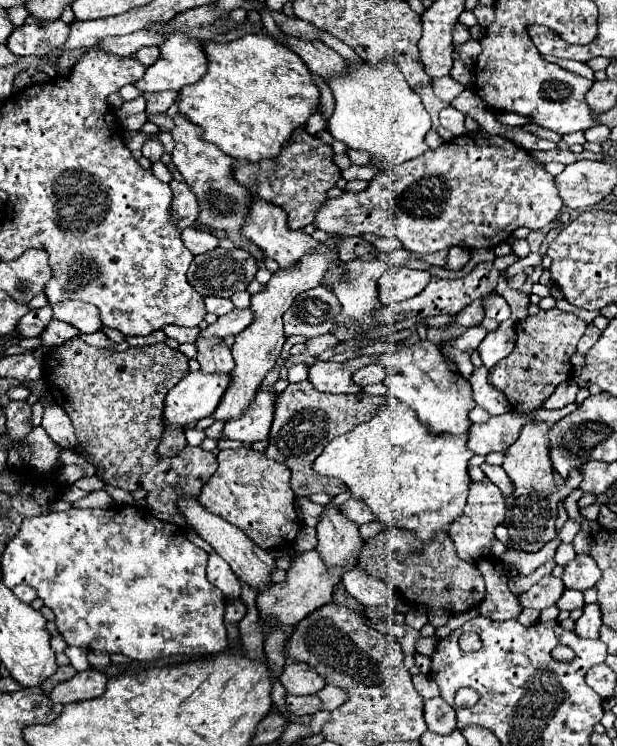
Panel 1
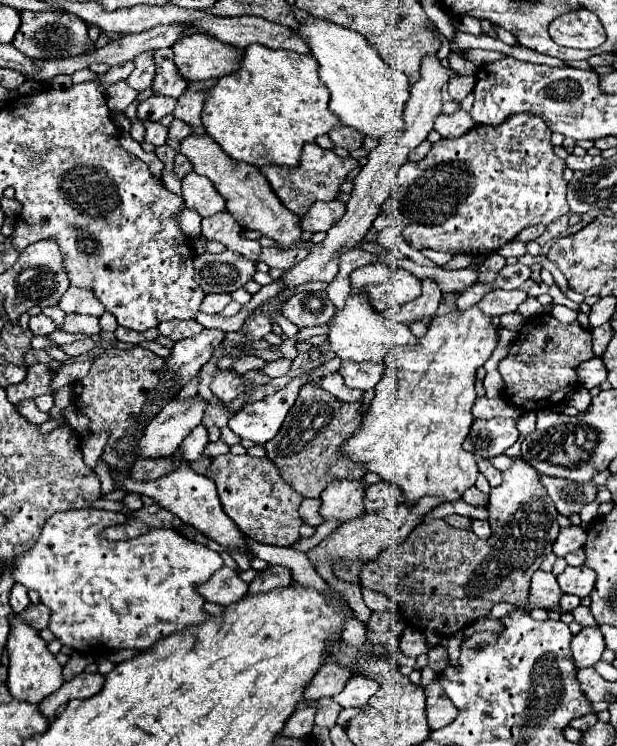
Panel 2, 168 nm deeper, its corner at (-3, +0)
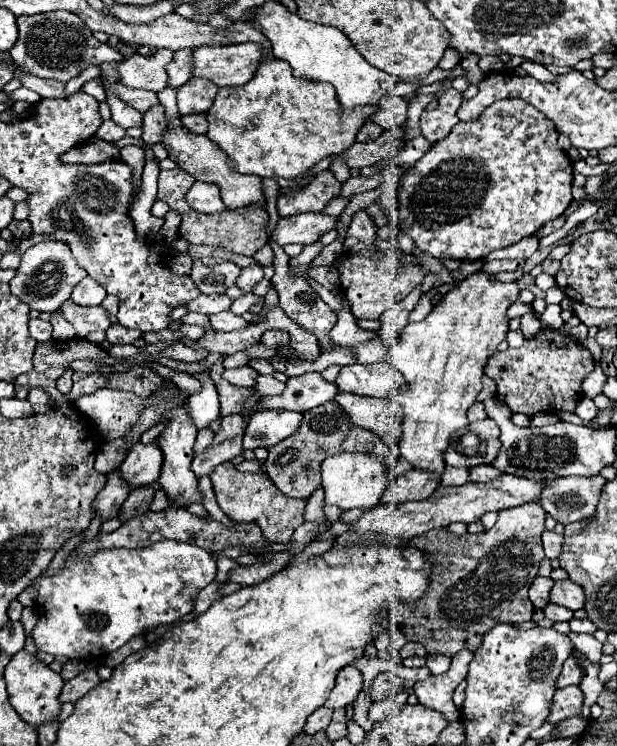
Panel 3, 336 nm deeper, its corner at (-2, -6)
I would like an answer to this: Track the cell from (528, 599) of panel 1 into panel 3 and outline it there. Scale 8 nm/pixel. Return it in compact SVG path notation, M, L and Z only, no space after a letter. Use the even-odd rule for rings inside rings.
M536 576L532 586L530 586L530 600L534 604L534 608L544 608L550 602L550 590L554 586L552 578L542 578Z

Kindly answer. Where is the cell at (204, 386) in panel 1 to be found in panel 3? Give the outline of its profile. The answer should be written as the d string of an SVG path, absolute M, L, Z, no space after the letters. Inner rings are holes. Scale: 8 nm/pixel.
M156 440L150 444L138 442L126 454L120 474L132 488L154 484L160 476L162 460L164 460L164 454L162 454L160 444Z

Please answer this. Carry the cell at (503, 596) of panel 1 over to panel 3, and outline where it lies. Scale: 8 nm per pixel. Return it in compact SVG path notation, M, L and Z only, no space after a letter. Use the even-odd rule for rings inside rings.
M460 650L460 654L452 658L452 666L448 672L440 676L428 676L428 682L422 680L416 682L414 686L418 702L440 712L448 724L460 722L460 714L456 710L456 704L452 702L452 692L466 678L466 668L470 660L472 660L472 652Z

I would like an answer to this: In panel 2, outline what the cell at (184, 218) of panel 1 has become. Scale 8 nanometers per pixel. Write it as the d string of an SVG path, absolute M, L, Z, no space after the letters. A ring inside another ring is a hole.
M189 172L183 178L183 194L181 196L185 200L185 206L195 210L203 218L225 210L225 198L217 192L213 182L195 172Z

